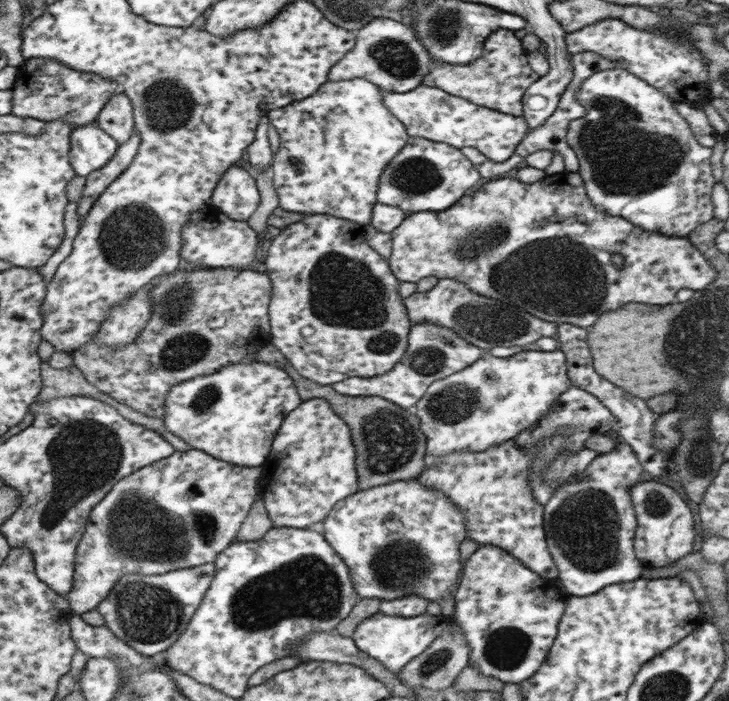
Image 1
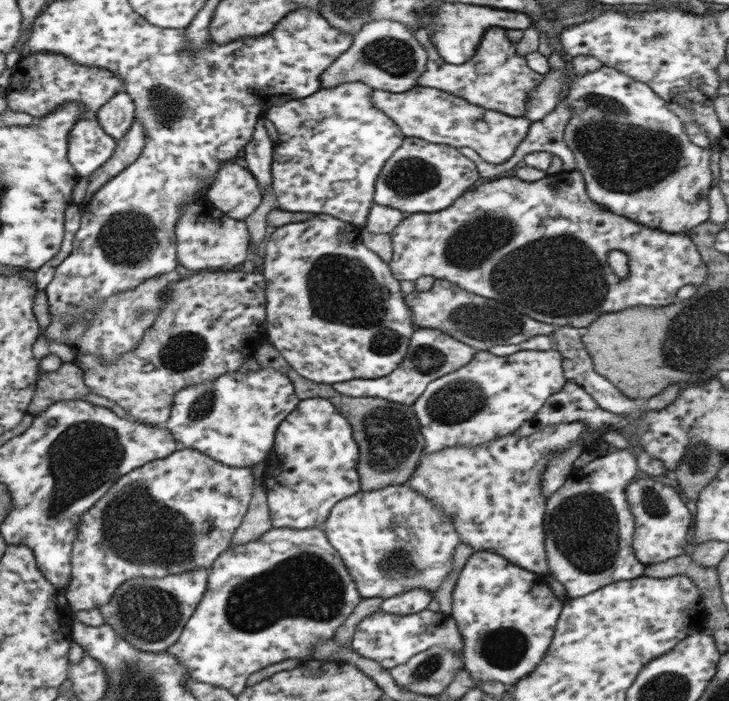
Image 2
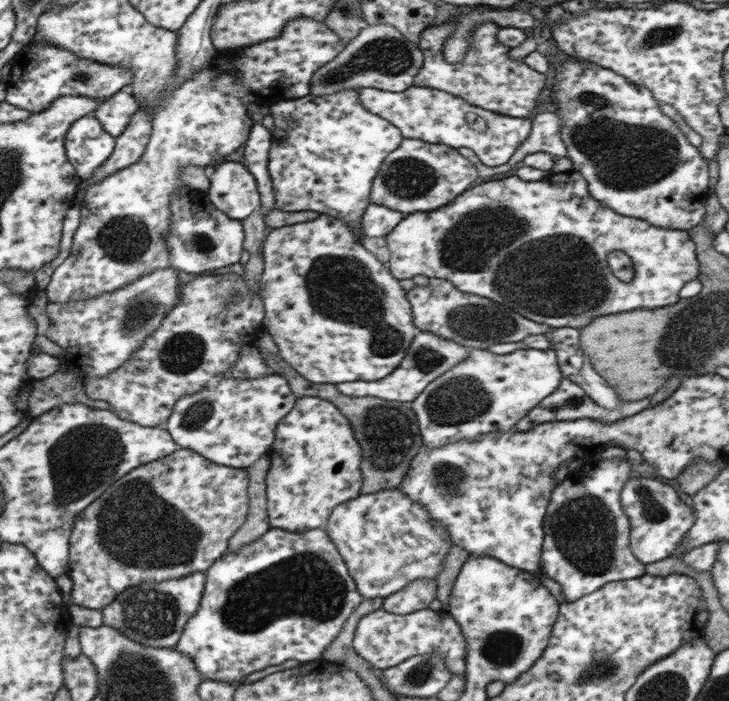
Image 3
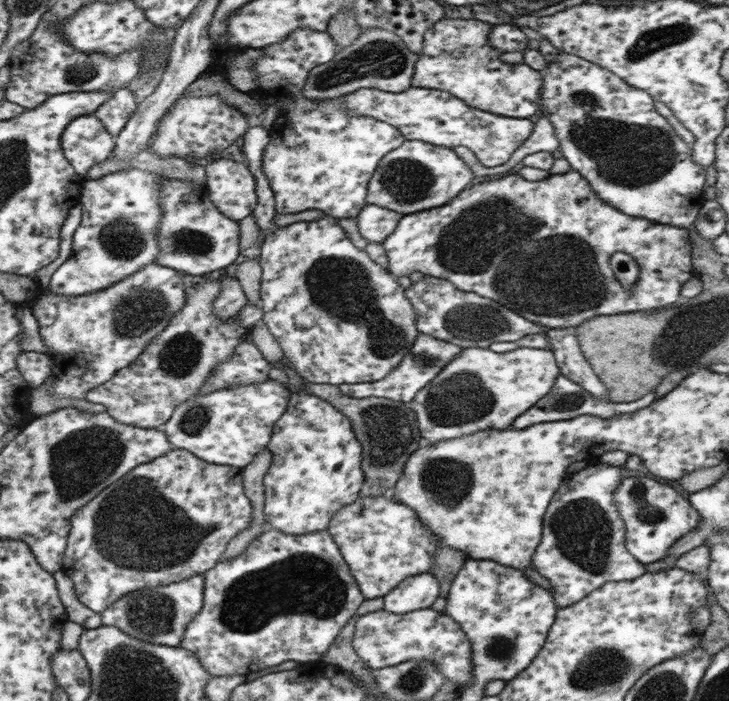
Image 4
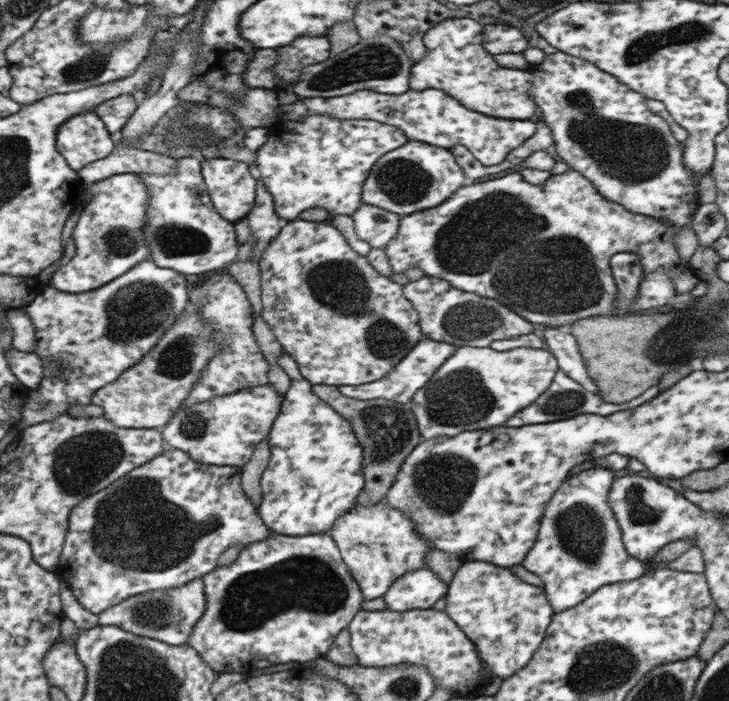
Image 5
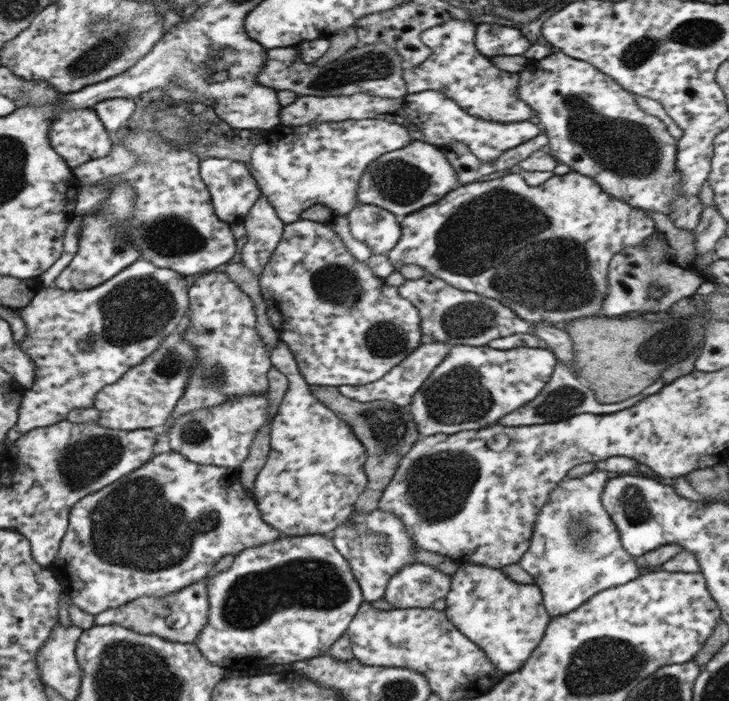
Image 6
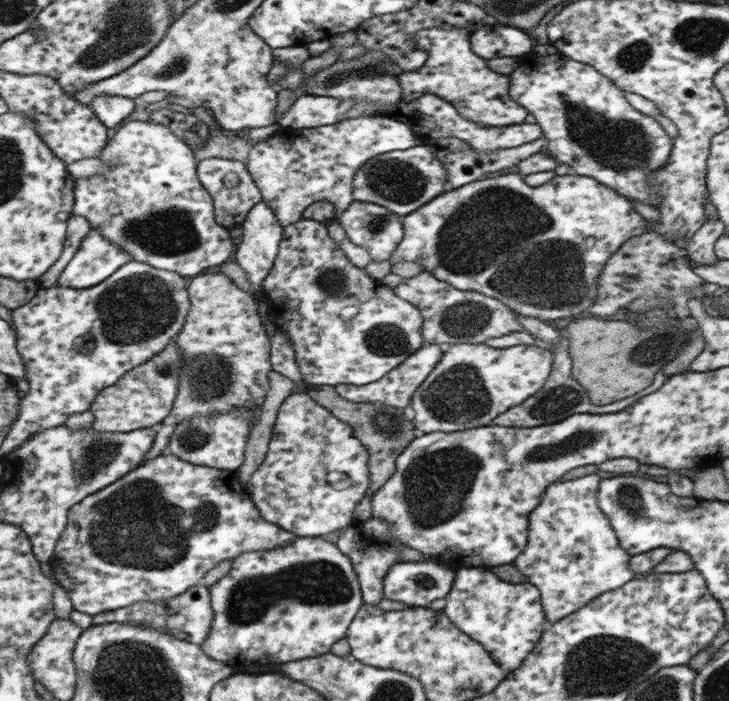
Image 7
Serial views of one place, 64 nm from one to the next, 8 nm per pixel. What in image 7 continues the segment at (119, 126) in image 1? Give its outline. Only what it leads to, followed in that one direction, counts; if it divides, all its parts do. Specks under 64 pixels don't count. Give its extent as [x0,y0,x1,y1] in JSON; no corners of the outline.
[89,94,134,128]

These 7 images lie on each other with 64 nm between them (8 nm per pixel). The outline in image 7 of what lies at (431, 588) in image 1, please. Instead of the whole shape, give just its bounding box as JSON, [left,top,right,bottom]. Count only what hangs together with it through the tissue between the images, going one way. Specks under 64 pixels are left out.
[334,518,399,605]

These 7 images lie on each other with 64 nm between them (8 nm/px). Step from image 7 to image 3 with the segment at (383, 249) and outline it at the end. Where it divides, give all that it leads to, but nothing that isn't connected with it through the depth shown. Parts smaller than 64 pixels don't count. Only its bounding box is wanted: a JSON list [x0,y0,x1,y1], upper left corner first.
[360,203,405,237]

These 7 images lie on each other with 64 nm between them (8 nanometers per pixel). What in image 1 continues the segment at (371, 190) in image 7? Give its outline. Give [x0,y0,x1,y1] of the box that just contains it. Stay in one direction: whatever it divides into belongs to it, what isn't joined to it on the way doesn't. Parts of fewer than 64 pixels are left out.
[376,137,481,214]

